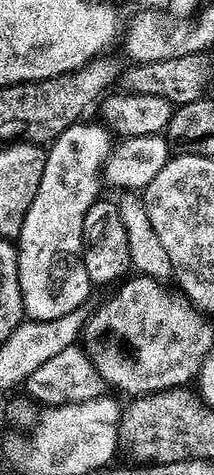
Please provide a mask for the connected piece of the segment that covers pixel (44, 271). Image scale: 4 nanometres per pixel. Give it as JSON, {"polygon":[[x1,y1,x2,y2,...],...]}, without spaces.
{"polygon":[[88,121,76,122,52,140,46,152,42,180,38,184,38,196,34,196,34,204,30,204,26,220,22,220,16,259,22,304,25,315,31,320,58,320,66,316,66,312,81,309,88,293,94,290,84,263,84,217,101,197,103,165,112,152,114,140,106,126]]}

